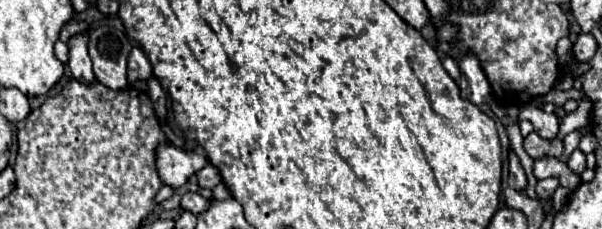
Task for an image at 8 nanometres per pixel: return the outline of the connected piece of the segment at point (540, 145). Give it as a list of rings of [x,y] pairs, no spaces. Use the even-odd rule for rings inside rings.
[[[531,133],[529,137],[525,137],[525,151],[531,155],[531,159],[543,159],[543,157],[559,159],[563,153],[563,139],[555,137],[553,141],[545,141],[537,133]]]

